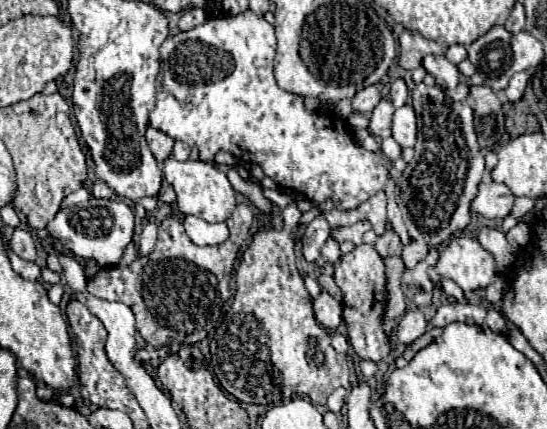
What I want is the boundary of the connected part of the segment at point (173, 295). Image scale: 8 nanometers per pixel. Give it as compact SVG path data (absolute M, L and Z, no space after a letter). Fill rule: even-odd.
M239 203L227 219L229 239L215 247L199 247L185 235L181 221L167 217L159 223L159 239L151 255L139 257L127 267L103 267L87 281L87 291L95 297L129 305L141 337L153 347L197 343L217 325L223 305L231 299L231 271L243 241L250 236L251 223L251 207Z

